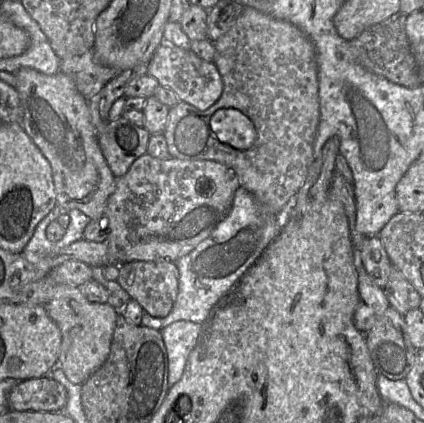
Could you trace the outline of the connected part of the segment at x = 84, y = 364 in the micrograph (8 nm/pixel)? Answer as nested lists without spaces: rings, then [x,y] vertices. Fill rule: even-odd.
[[[59,285],[45,308],[62,334],[59,356],[62,368],[71,382],[82,385],[108,358],[120,311],[109,303],[91,302],[80,287],[70,285]]]

